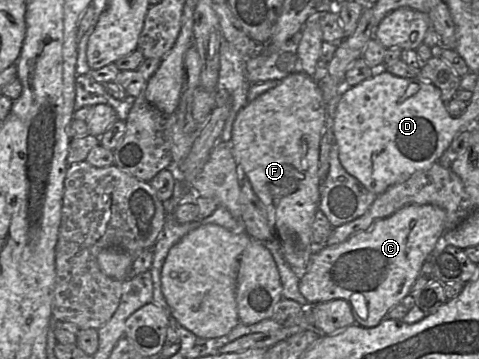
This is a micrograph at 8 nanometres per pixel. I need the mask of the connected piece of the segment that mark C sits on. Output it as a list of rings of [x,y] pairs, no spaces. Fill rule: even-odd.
[[[407,205],[391,216],[377,220],[370,228],[350,236],[336,245],[322,245],[310,257],[305,272],[299,274],[299,289],[310,305],[343,299],[350,303],[355,324],[375,327],[386,318],[389,310],[401,303],[420,274],[424,262],[445,233],[445,211],[435,205]]]

